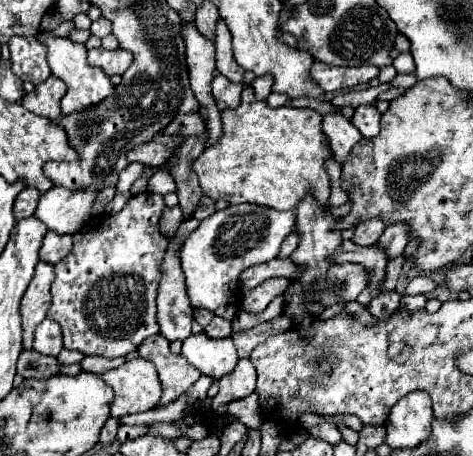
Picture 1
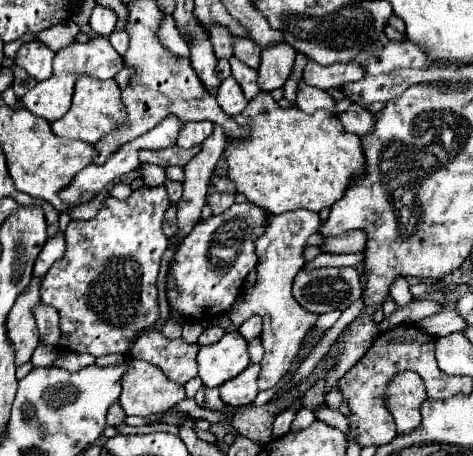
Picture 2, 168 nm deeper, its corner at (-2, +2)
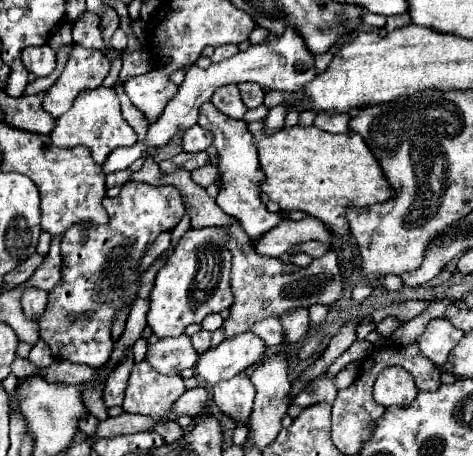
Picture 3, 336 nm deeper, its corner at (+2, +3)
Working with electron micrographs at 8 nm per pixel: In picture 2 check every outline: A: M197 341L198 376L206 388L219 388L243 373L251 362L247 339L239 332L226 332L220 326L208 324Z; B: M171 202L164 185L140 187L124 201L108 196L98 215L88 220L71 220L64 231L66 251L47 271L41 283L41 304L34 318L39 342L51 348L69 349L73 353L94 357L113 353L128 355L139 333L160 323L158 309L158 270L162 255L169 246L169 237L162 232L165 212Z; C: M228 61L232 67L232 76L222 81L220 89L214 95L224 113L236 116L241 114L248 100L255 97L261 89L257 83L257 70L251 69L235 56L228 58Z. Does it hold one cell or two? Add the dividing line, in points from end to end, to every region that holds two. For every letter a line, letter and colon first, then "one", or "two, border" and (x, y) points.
A: two, border (226, 332), (215, 342), (199, 346)
B: two, border (41, 302), (43, 301), (48, 304), (58, 314), (60, 329), (58, 347)
C: two, border (231, 77), (240, 88), (249, 99)

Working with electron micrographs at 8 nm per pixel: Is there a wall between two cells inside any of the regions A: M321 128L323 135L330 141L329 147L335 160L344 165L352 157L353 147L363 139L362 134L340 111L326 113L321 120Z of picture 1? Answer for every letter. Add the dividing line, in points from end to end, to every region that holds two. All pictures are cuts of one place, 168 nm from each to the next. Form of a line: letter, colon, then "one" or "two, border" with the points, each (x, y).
A: one

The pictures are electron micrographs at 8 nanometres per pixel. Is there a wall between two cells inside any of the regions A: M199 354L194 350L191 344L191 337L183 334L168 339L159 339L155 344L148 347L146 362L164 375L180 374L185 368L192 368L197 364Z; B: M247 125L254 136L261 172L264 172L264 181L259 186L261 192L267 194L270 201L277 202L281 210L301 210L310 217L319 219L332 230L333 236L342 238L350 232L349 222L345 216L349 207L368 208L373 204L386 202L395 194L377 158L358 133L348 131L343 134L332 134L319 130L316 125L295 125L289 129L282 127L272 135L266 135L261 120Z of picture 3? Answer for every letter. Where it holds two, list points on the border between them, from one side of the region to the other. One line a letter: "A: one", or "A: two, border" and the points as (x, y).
A: one
B: one

